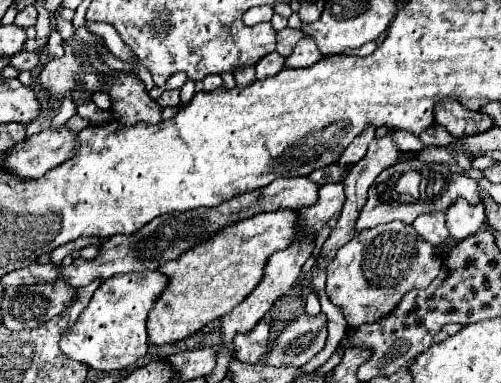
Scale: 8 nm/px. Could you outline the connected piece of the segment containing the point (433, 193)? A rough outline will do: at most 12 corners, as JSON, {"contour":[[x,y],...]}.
{"contour":[[397,162],[369,188],[355,230],[479,202],[445,164]]}

